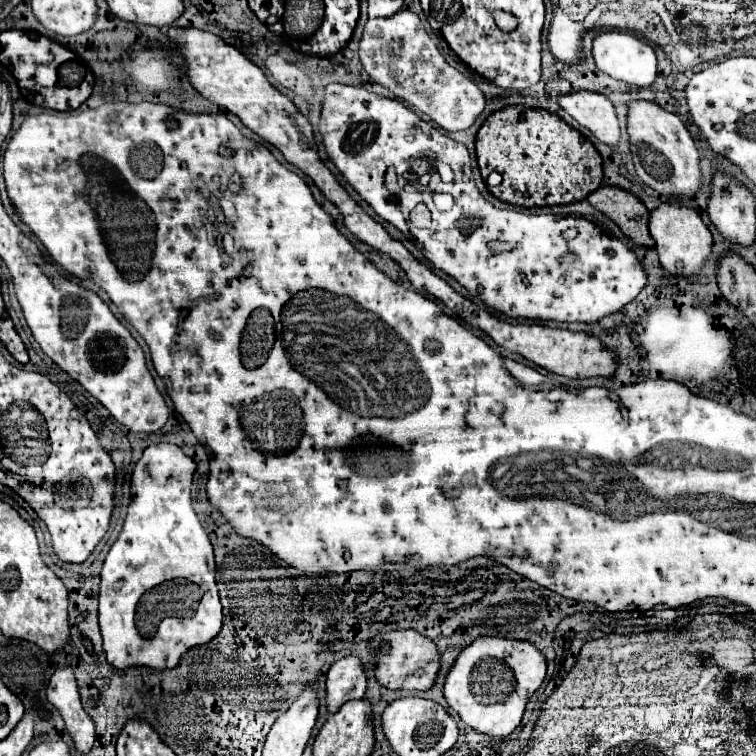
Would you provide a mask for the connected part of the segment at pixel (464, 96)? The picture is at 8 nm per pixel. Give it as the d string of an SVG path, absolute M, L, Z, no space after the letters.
M400 9L388 19L368 19L360 39L360 63L372 81L390 89L402 103L426 115L444 131L464 131L484 111L486 97L474 81L446 63L420 17L410 13L408 9Z

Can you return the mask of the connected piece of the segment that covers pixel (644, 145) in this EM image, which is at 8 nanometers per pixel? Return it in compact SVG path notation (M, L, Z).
M636 99L628 103L628 143L638 177L660 195L696 195L700 189L698 149L684 121L656 105L654 101Z

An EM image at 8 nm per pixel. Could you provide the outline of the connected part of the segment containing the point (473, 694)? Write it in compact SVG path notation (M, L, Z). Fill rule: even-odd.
M480 637L464 647L444 683L444 697L460 719L492 737L510 735L522 721L526 701L542 685L546 675L544 655L528 641Z

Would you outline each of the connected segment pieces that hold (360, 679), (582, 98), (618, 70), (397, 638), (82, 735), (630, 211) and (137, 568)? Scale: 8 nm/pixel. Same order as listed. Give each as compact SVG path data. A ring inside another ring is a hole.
M358 657L336 661L326 675L326 709L336 713L346 701L362 699L366 691L366 675Z
M572 91L558 99L558 105L568 111L580 125L590 129L606 145L616 145L620 139L620 127L614 113L614 105L608 97L594 91Z
M602 31L594 39L592 55L594 55L596 67L614 79L620 79L620 81L626 81L626 83L632 83L638 87L648 87L656 79L656 53L654 53L652 45L648 45L646 41L642 41L630 33Z
M390 631L390 633L382 633L376 635L372 639L372 651L376 657L376 681L382 687L388 689L406 689L406 691L426 691L434 685L436 681L436 673L440 669L440 651L436 649L436 643L430 641L428 637L422 637L416 631ZM388 643L390 649L388 651L380 651L380 645Z
M60 667L50 677L48 701L60 711L78 753L88 753L94 743L94 721L82 709L72 667Z
M602 185L600 189L588 195L588 201L598 211L606 213L624 231L626 237L644 247L654 247L654 239L648 231L650 213L636 195L620 187Z
M158 443L150 445L142 459L136 463L132 473L132 503L128 505L128 515L124 521L124 529L116 543L112 545L110 553L106 555L104 567L102 567L102 585L100 585L100 631L104 639L104 653L108 665L114 669L126 671L130 667L148 667L148 669L174 669L180 661L180 657L202 643L212 641L222 627L222 605L216 589L216 565L214 565L214 553L208 535L204 533L196 513L192 511L190 503L190 487L192 487L192 475L196 471L196 463L182 453L180 447L170 443ZM168 579L188 579L204 591L204 597L200 601L200 607L192 619L164 619L160 623L160 629L154 639L140 637L136 625L134 625L134 613L140 597L152 589L162 585Z

